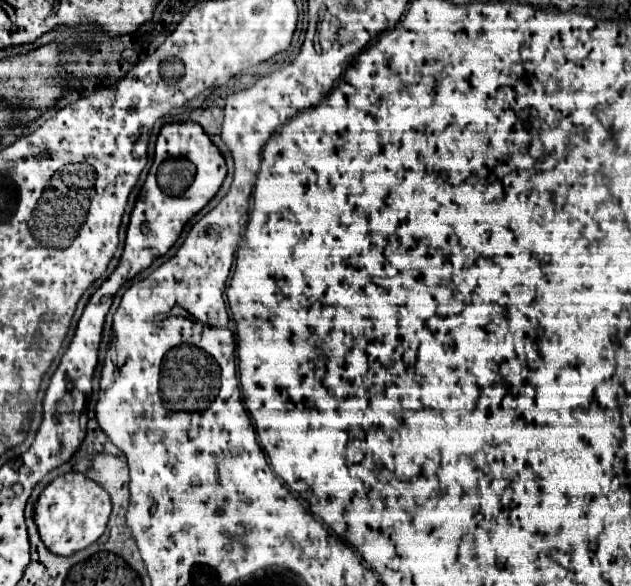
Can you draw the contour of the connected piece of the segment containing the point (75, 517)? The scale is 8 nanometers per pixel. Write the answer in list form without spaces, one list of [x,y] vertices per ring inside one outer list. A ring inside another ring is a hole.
[[[79,472],[57,476],[35,502],[35,524],[45,546],[59,556],[71,556],[93,544],[105,530],[111,514],[109,494]]]

